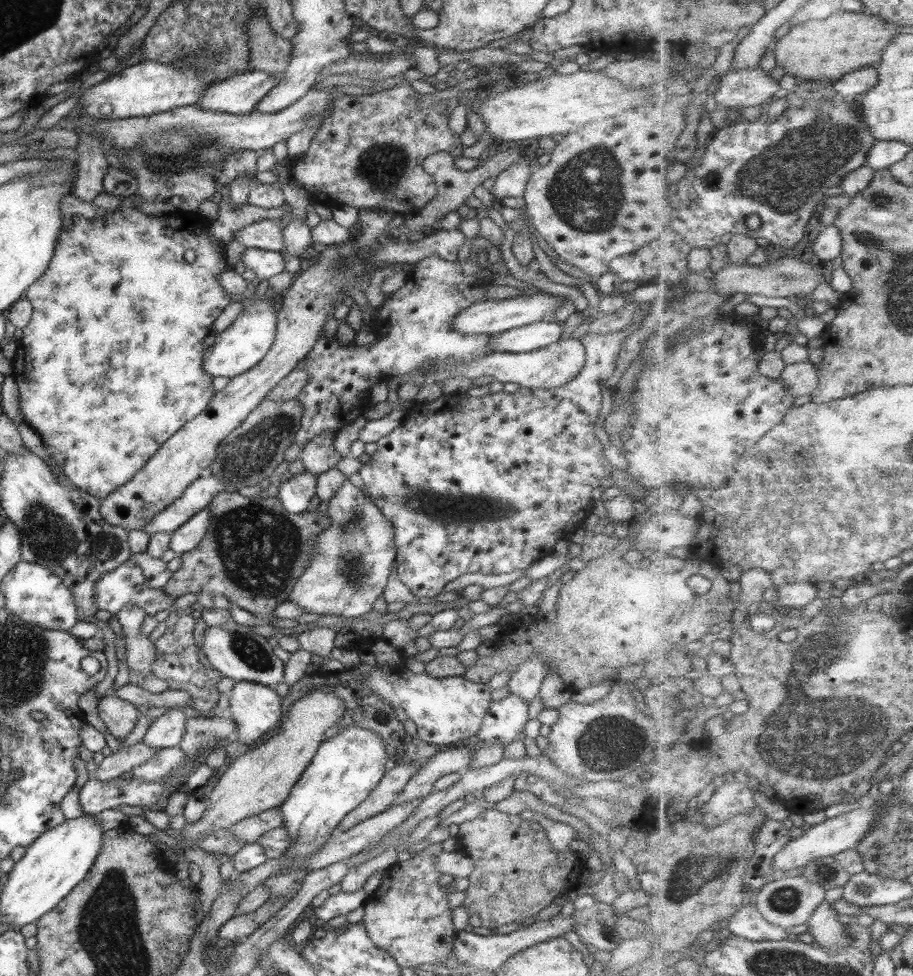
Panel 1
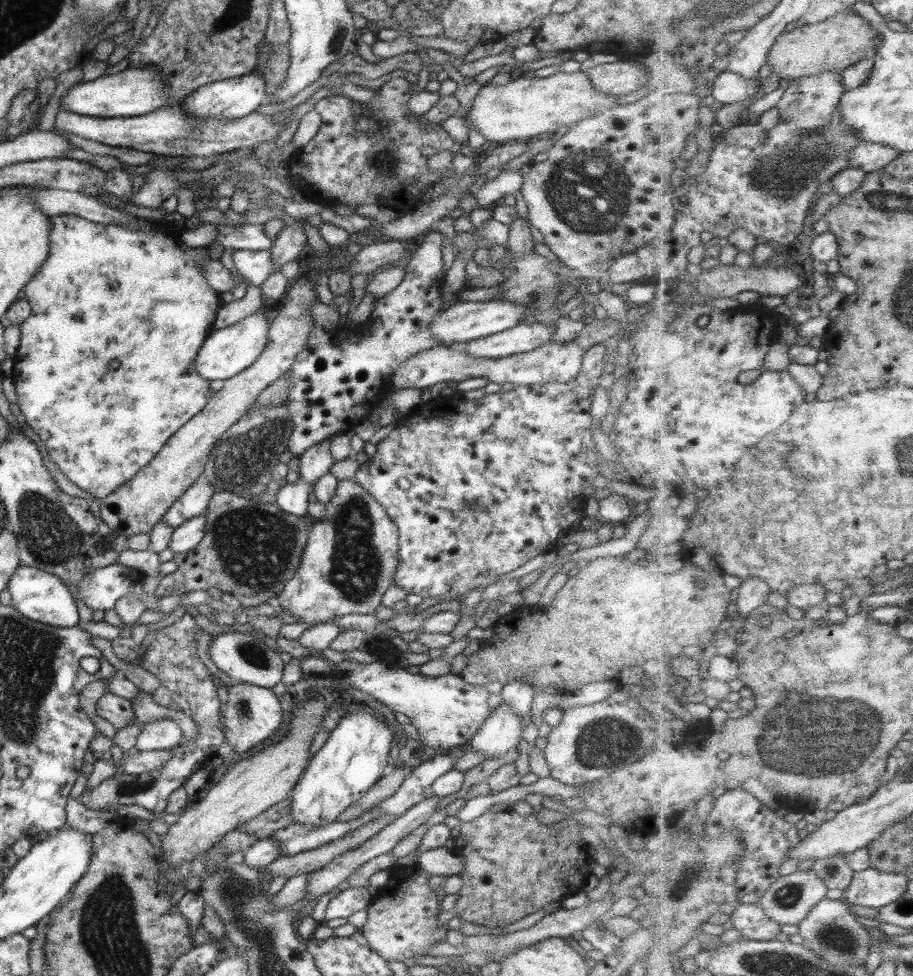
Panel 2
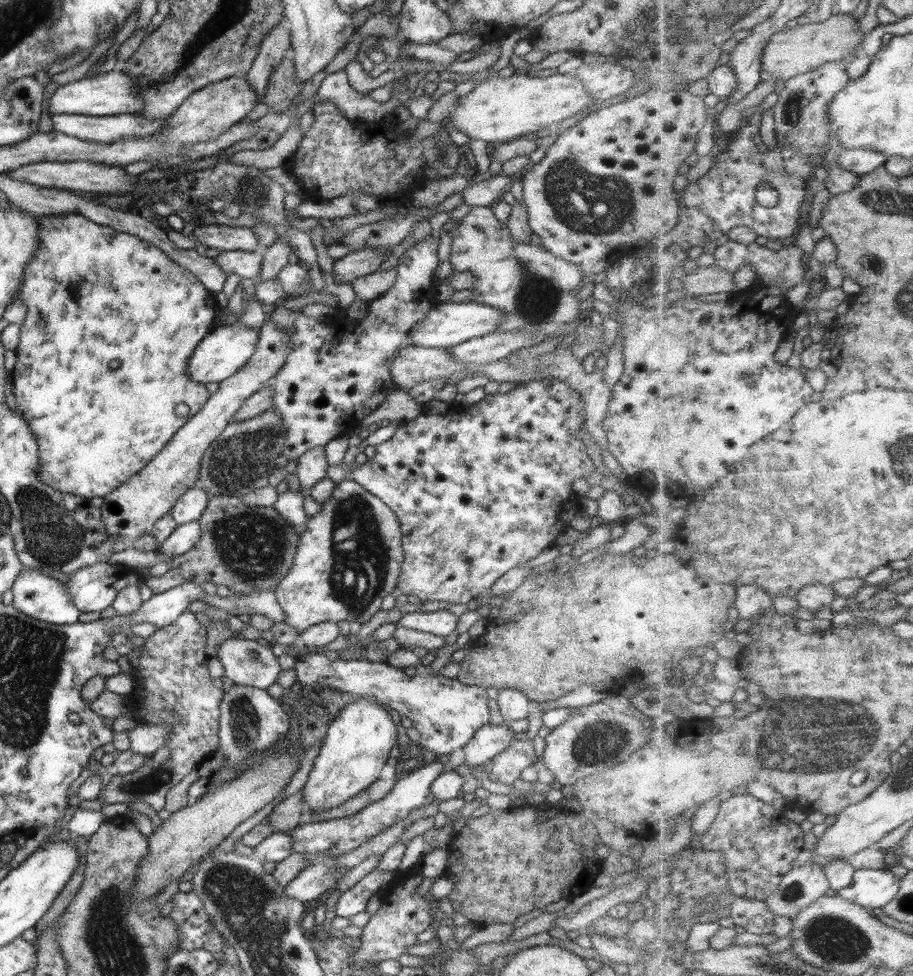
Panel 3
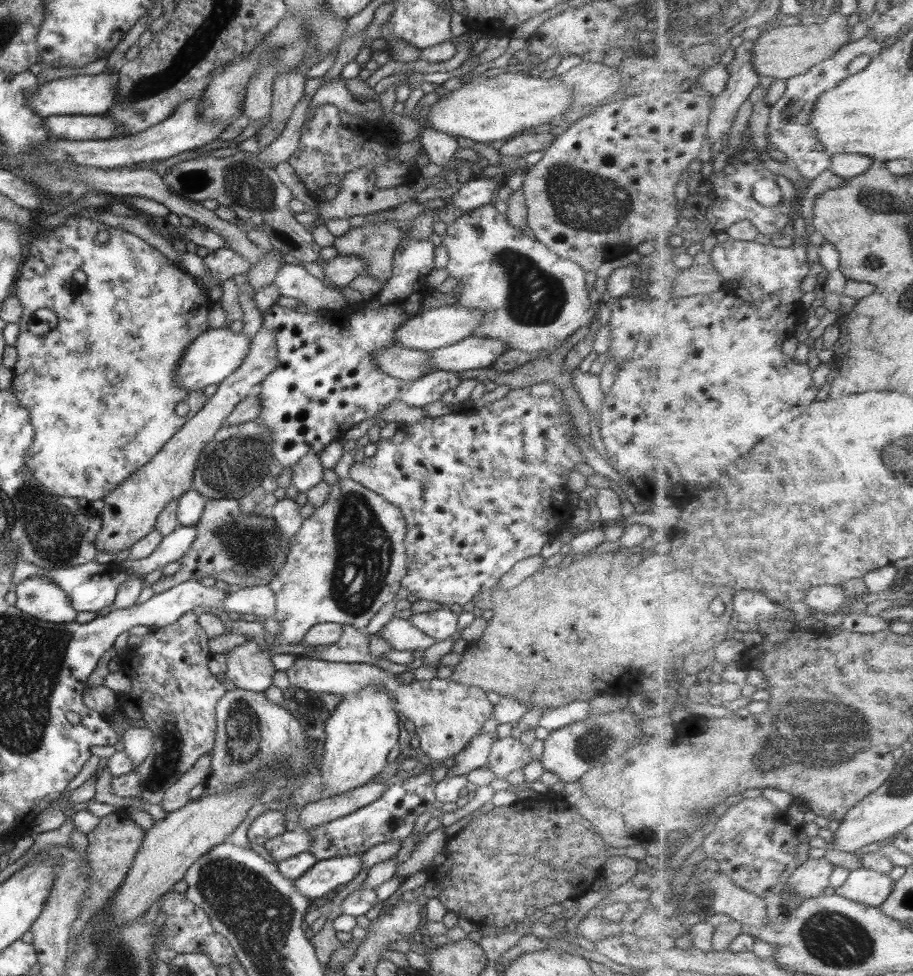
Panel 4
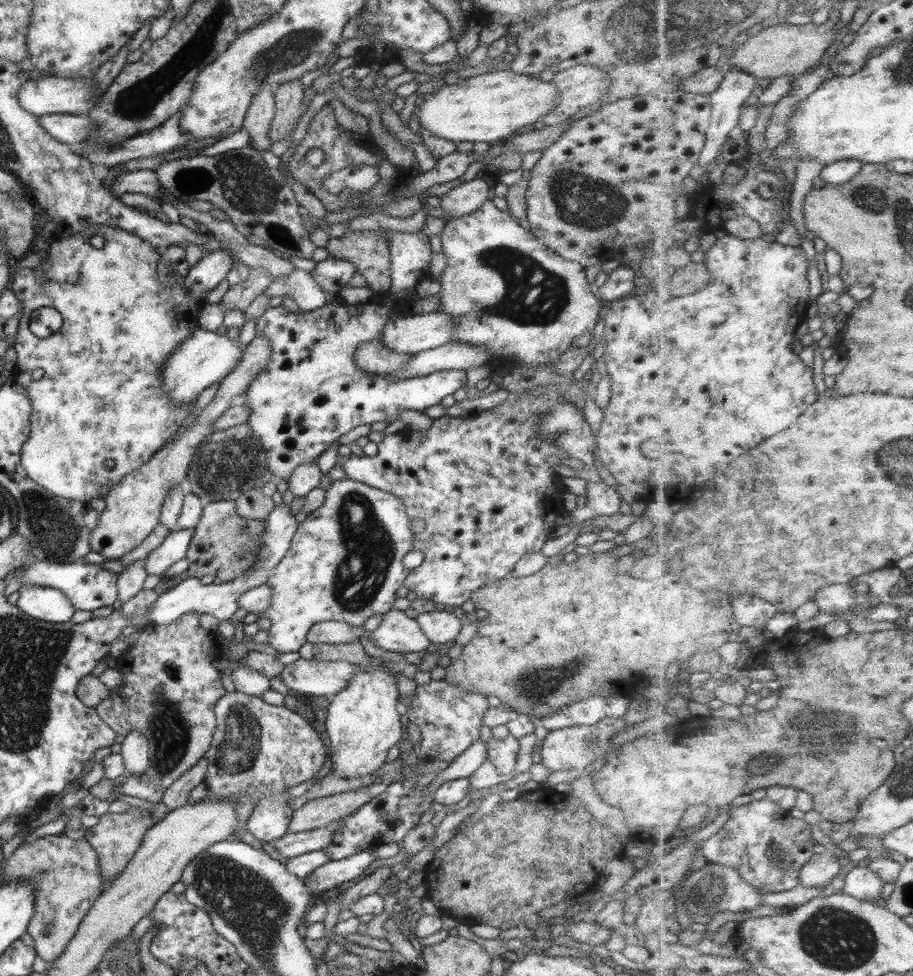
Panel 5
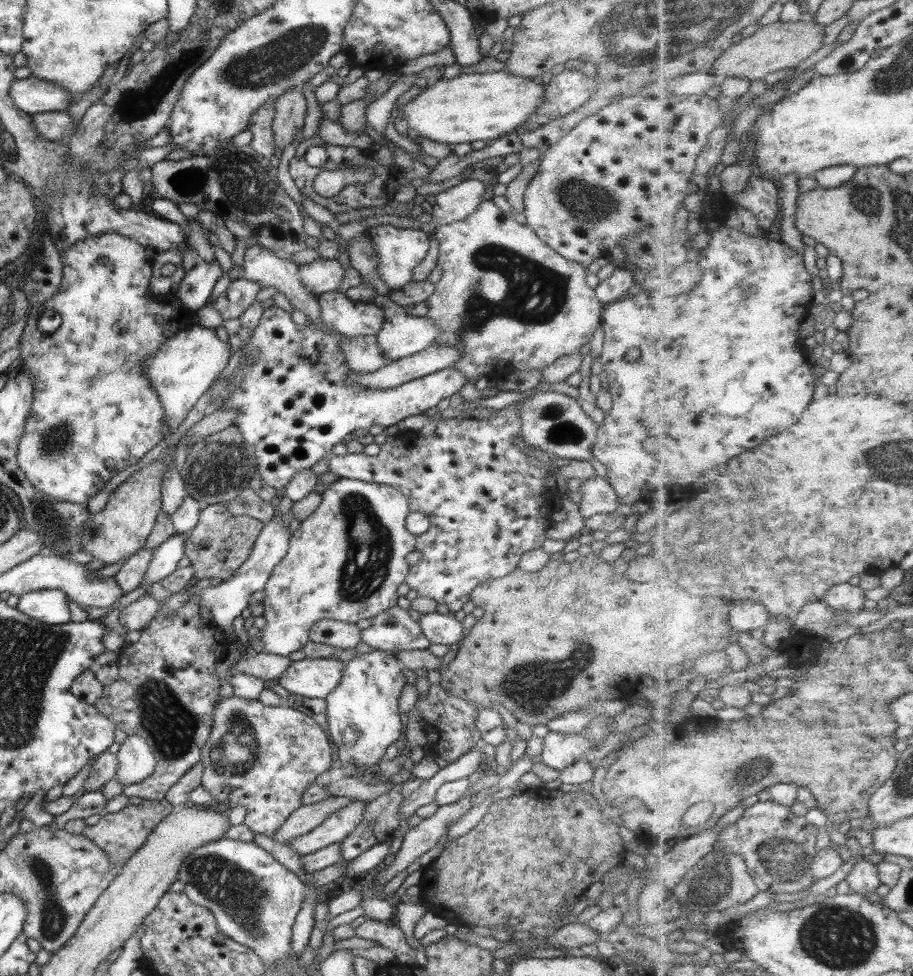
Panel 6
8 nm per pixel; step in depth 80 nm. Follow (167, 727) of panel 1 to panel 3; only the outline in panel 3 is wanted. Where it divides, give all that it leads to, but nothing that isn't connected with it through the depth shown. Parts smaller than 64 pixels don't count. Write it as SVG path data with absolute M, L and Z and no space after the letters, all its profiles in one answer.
M163 723L137 724L129 733L129 749L140 755L151 755L167 742L171 731L172 726Z

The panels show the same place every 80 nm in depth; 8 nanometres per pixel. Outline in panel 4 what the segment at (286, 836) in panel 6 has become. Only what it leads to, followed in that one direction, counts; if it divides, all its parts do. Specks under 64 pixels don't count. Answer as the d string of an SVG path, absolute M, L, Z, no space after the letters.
M369 781L355 789L343 792L341 795L321 798L319 801L308 803L305 807L299 808L296 830L317 828L331 820L343 818L343 816L373 803L383 795L385 790L385 783Z

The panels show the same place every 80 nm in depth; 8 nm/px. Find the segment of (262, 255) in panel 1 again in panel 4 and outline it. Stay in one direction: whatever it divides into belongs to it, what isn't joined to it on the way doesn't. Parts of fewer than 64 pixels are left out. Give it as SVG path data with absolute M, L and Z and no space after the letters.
M227 246L210 251L202 259L206 266L206 275L221 283L227 278L232 278L235 274L246 274L253 265Z

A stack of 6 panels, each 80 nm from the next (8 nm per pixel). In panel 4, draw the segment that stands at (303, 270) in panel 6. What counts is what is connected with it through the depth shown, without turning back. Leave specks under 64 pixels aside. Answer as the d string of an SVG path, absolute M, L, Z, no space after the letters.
M336 255L321 264L327 280L337 289L347 286L355 277L366 272L366 264L355 255Z

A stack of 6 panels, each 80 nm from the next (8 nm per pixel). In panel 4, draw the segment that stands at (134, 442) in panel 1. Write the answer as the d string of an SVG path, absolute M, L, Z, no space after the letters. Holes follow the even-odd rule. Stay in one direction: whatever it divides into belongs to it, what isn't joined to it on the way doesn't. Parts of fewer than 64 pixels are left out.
M69 217L62 224L51 230L42 229L37 232L37 236L25 246L25 261L21 266L19 277L14 282L14 288L11 292L18 298L21 303L22 312L18 323L18 336L15 342L15 350L17 351L17 362L12 368L12 384L13 397L15 400L27 410L30 425L34 430L33 443L31 447L25 451L23 462L25 466L32 472L35 480L43 485L45 489L49 489L52 493L59 496L68 496L76 499L85 499L90 503L93 500L102 499L109 494L120 482L123 482L129 474L135 472L139 467L144 466L151 458L159 452L159 450L170 440L171 435L179 430L192 415L197 414L198 410L206 401L202 390L193 390L193 392L185 392L175 384L175 366L179 363L179 359L183 357L183 352L193 343L197 336L203 334L208 329L207 314L209 308L213 304L209 299L207 291L203 290L196 283L197 280L187 273L180 271L169 263L163 254L155 247L149 246L143 239L118 228L107 226L96 219L88 219L85 217ZM105 230L108 234L105 242L95 242L95 234ZM75 270L81 270L86 276L85 283L76 283L71 276ZM41 308L51 310L57 316L57 324L55 328L51 328L47 334L34 336L26 328L27 322L31 319L33 312ZM177 402L188 403L189 411L182 417L175 415L173 408Z

